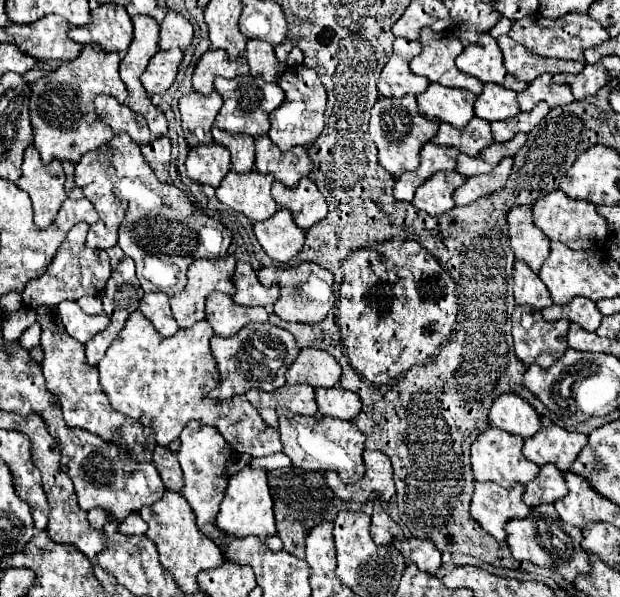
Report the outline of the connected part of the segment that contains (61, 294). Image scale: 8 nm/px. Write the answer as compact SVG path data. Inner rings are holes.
M80 222L70 229L70 233L66 235L66 241L58 247L56 257L52 259L52 263L48 265L46 273L42 273L40 277L28 281L24 293L22 293L22 301L26 307L36 309L40 305L52 305L56 307L58 303L70 299L70 301L78 301L84 295L100 295L106 287L106 281L110 277L110 257L106 251L96 251L86 247L86 233L88 233L88 223Z

